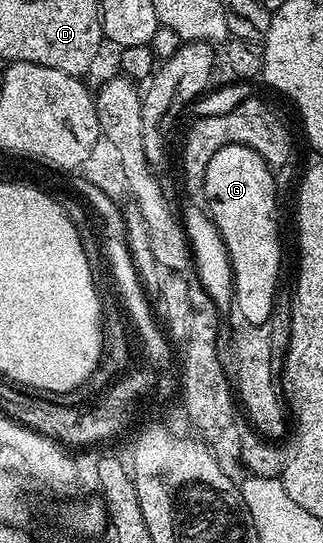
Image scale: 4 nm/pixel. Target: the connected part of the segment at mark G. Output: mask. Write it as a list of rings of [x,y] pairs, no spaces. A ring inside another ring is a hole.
[[[227,145],[222,151],[214,151],[210,163],[206,163],[203,200],[208,201],[206,212],[222,235],[228,258],[232,264],[232,288],[234,309],[247,320],[265,322],[274,308],[278,294],[276,284],[280,281],[280,221],[276,218],[276,181],[273,170],[254,151],[245,145]]]

